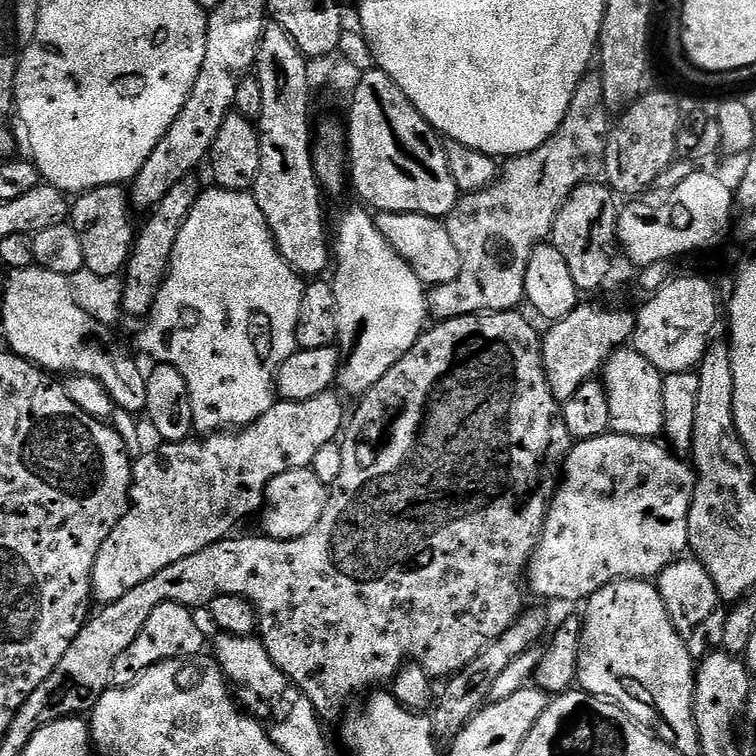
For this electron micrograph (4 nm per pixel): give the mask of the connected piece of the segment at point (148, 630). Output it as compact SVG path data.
M166 602L150 614L146 620L146 626L142 626L142 634L134 638L133 644L120 655L118 662L114 662L114 674L112 675L111 687L129 688L146 670L150 670L159 664L169 662L185 662L191 656L196 656L204 648L204 632L200 624L195 620L193 609Z

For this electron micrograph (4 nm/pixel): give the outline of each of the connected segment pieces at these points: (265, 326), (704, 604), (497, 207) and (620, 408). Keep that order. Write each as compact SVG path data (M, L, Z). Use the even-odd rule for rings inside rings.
M223 190L215 194L217 205L211 204L207 198L199 201L199 211L208 212L208 216L201 218L200 224L189 222L182 226L168 277L158 290L158 298L146 317L145 328L140 332L141 350L153 356L156 364L174 366L178 374L186 378L186 386L190 390L192 426L200 434L239 430L270 410L274 402L276 371L286 358L297 351L298 310L302 306L302 294L306 287L302 277L281 258L258 205L252 202L248 212L234 213L232 228L224 228L228 224L228 216L220 212L220 208L234 203L238 196Z
M694 558L677 559L656 578L656 585L671 624L693 659L703 659L709 652L720 647L726 614L723 609L718 610L722 604L721 598L713 580L700 563Z
M599 75L582 78L574 98L570 98L570 110L558 126L558 130L542 146L521 156L513 156L503 165L495 184L481 192L461 195L456 209L446 217L448 233L454 238L462 258L462 270L458 278L449 284L435 285L428 292L428 310L433 321L453 320L459 316L478 316L486 312L511 312L519 309L524 300L526 266L530 254L539 244L551 237L552 223L572 193L581 184L591 184L601 179L604 171L604 141L610 131L610 113L606 106L604 87Z
M632 346L616 349L602 369L604 393L610 406L611 431L639 440L659 437L664 431L662 386L664 376Z

